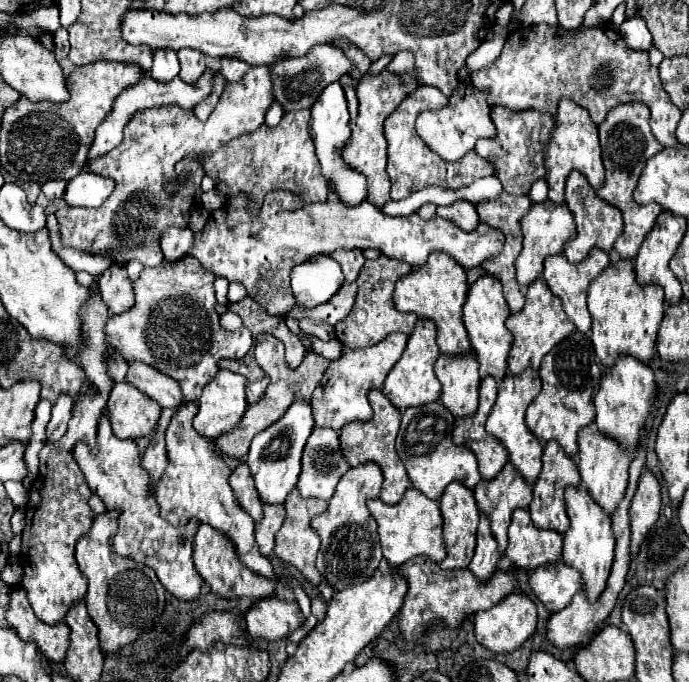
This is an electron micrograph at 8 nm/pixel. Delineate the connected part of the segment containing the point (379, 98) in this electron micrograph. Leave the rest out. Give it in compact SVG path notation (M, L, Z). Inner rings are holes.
M382 71L378 77L362 75L360 85L356 89L358 101L360 101L360 115L356 121L350 121L352 135L342 147L342 159L362 175L366 175L368 181L368 201L376 207L384 207L390 201L390 179L386 173L387 166L387 141L384 139L384 119L400 105L400 101L418 87L416 73L410 71L406 75L394 75L388 71Z

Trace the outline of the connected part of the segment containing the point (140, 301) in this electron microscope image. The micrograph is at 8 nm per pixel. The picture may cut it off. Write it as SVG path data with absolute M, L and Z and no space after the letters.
M184 257L180 261L164 261L158 267L146 267L138 281L134 281L136 305L120 315L112 315L104 327L106 341L116 347L122 357L128 361L142 361L158 371L170 375L182 383L182 393L188 401L196 401L202 389L214 379L220 371L222 359L242 359L252 347L252 333L242 327L238 331L226 331L220 325L220 315L216 313L216 295L214 295L214 275L206 271L198 259Z

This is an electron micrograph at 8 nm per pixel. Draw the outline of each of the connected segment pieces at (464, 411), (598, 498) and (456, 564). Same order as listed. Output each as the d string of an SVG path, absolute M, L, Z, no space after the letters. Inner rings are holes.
M474 351L460 357L440 355L436 377L442 383L442 403L454 417L470 417L478 409L480 373Z
M590 423L582 431L578 431L578 447L580 447L580 453L578 453L580 465L578 467L580 467L582 483L588 489L588 493L592 495L592 499L604 509L604 513L612 515L626 495L630 457L618 447L618 443L614 443L612 439L606 439L598 431L598 427L594 427L594 423Z
M450 483L446 487L442 499L440 499L440 511L444 519L444 545L446 545L446 561L440 563L442 569L468 569L470 559L474 557L474 547L476 547L476 527L478 527L478 507L474 501L474 493L462 485L462 483Z

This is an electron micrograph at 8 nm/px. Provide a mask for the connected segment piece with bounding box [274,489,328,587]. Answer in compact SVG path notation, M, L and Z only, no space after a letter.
M294 489L288 497L286 497L286 521L282 525L282 531L278 531L278 539L276 539L276 547L274 553L276 557L280 557L284 563L290 563L292 567L296 567L314 587L320 585L322 575L316 569L316 553L320 549L320 539L316 535L316 531L310 527L310 519L316 515L322 515L328 507L328 503L322 503L320 499L302 499L298 495L298 489Z

